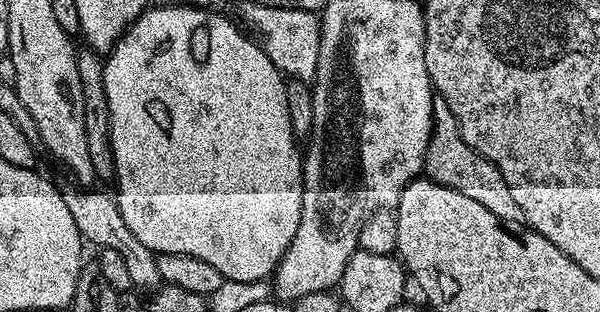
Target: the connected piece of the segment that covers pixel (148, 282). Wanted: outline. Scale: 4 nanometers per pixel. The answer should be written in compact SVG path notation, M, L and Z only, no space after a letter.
M71 187L63 190L66 207L70 207L70 215L74 215L74 223L78 223L80 236L89 246L103 247L110 251L118 251L130 274L133 286L138 290L151 291L160 288L162 282L158 275L158 254L150 247L145 247L130 227L126 227L126 219L122 219L122 211L118 207L115 196L111 192L99 193L96 187Z

